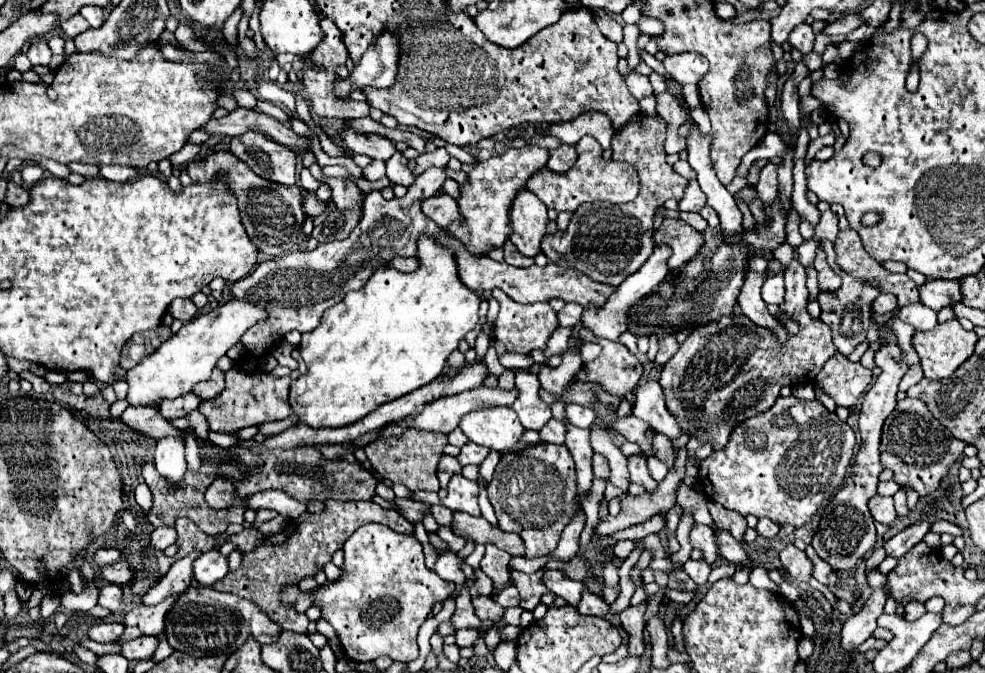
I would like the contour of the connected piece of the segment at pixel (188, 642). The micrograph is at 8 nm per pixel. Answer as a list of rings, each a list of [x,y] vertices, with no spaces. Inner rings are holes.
[[[193,587],[179,595],[173,603],[171,611],[165,617],[165,639],[175,651],[189,653],[193,657],[209,657],[209,655],[231,655],[239,645],[253,635],[259,643],[273,643],[279,637],[281,627],[275,627],[255,603],[241,599],[231,593],[221,593],[213,587]]]

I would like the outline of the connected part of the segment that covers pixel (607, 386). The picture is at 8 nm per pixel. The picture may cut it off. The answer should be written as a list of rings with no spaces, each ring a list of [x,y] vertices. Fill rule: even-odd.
[[[579,329],[581,339],[585,341],[597,341],[603,351],[595,361],[589,361],[581,367],[577,373],[579,381],[595,381],[603,385],[603,389],[609,395],[629,399],[633,393],[633,387],[639,383],[643,375],[643,365],[635,355],[629,353],[629,349],[615,341],[615,343],[603,343],[601,339],[595,339],[591,331]]]

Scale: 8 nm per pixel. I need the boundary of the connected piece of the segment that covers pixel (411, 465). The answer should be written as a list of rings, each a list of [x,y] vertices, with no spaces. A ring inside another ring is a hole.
[[[409,431],[403,443],[387,443],[387,447],[383,447],[383,443],[369,443],[365,447],[365,455],[371,461],[373,469],[387,481],[401,483],[411,491],[437,491],[439,481],[435,477],[435,467],[437,467],[439,455],[443,455],[445,445],[447,445],[447,435]]]

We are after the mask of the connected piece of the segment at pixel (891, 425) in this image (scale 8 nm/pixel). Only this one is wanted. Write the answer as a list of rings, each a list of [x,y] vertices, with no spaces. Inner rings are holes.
[[[919,399],[897,401],[895,411],[883,425],[879,447],[883,469],[891,469],[893,481],[899,487],[911,487],[919,493],[919,497],[927,497],[937,491],[943,477],[947,477],[949,467],[963,455],[963,449],[965,443],[955,439],[937,419],[933,419],[927,405],[923,405]]]

